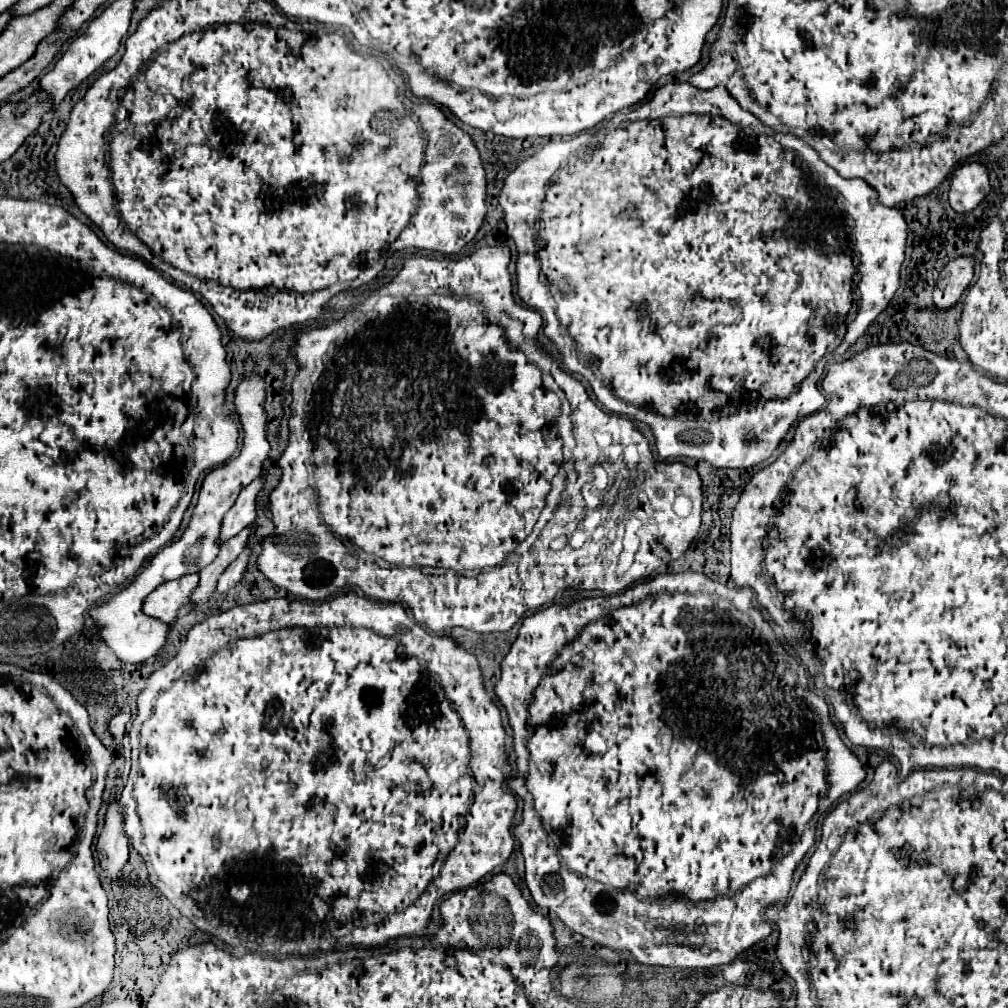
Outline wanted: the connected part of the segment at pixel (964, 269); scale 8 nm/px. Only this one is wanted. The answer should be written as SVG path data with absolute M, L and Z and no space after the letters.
M960 256L960 258L948 262L934 288L936 308L948 310L948 308L956 306L962 292L972 282L972 276L974 276L974 258Z

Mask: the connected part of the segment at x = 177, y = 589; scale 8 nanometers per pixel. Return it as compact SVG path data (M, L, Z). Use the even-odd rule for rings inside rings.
M188 574L158 586L152 594L144 598L142 612L146 616L158 618L164 624L172 624L176 618L176 610L184 606L188 594L192 594L192 590L196 588L196 582L198 582L198 574Z

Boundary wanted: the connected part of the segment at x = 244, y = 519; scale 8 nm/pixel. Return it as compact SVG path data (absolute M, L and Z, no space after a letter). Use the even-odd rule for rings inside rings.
M258 478L256 482L252 482L250 486L246 486L236 504L228 510L228 514L222 520L222 528L220 528L220 544L224 544L228 538L236 536L238 532L242 532L246 526L254 524L256 520L256 494L262 488L262 480Z

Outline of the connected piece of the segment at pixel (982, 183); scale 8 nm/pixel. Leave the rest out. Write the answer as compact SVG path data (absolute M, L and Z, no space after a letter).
M980 162L960 164L950 176L950 206L956 212L974 210L988 192L988 170Z

